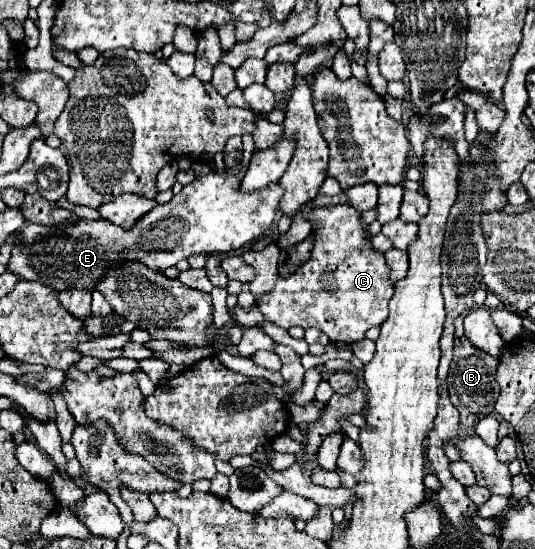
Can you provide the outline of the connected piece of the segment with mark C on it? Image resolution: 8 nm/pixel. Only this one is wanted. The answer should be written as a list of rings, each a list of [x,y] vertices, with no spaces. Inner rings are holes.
[[[350,204],[312,208],[308,216],[310,222],[316,222],[310,258],[294,274],[278,274],[274,288],[262,294],[256,306],[264,320],[284,330],[292,326],[314,326],[332,342],[358,342],[368,328],[380,326],[388,318],[388,300],[394,294],[394,286],[388,282],[384,254],[374,252],[372,244],[366,242],[366,230]]]

